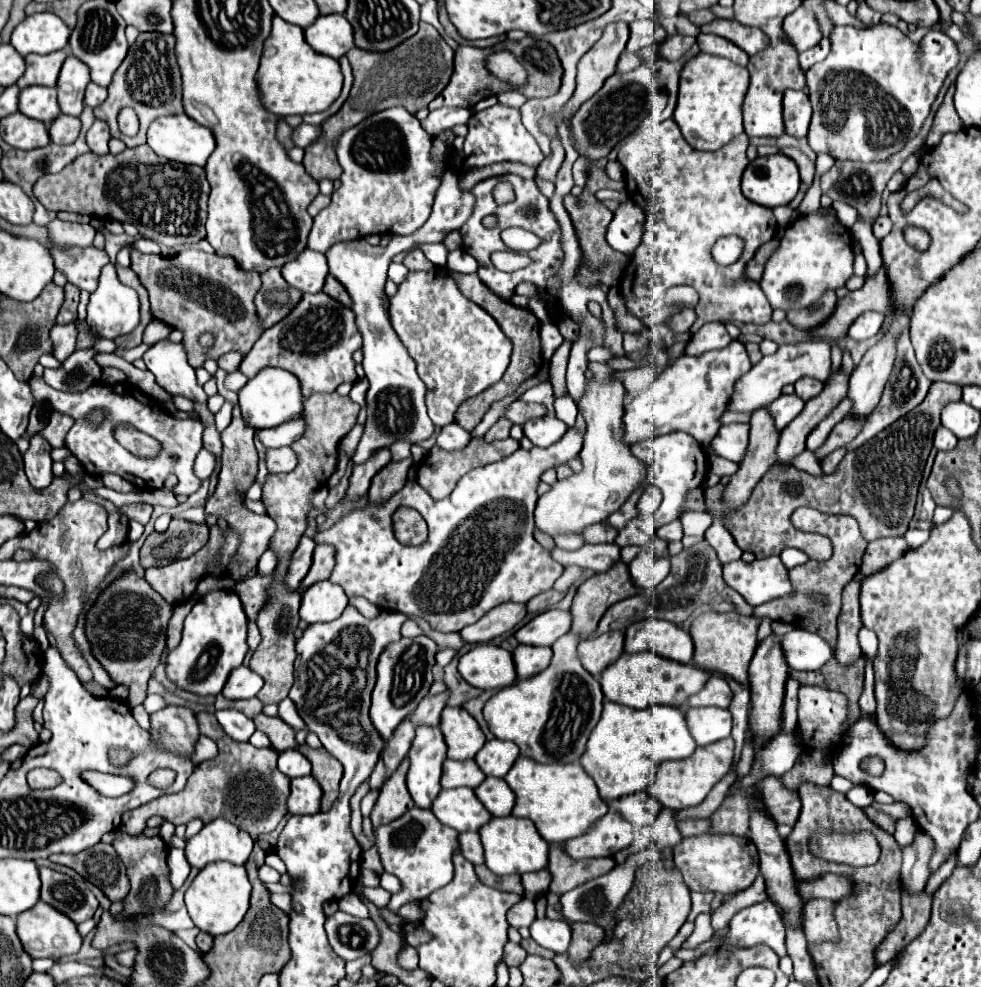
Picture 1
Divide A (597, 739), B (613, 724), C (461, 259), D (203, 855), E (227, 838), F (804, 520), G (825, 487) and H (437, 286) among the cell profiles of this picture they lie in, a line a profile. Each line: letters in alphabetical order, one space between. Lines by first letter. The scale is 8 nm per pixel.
A B
C
D E
F
G
H

